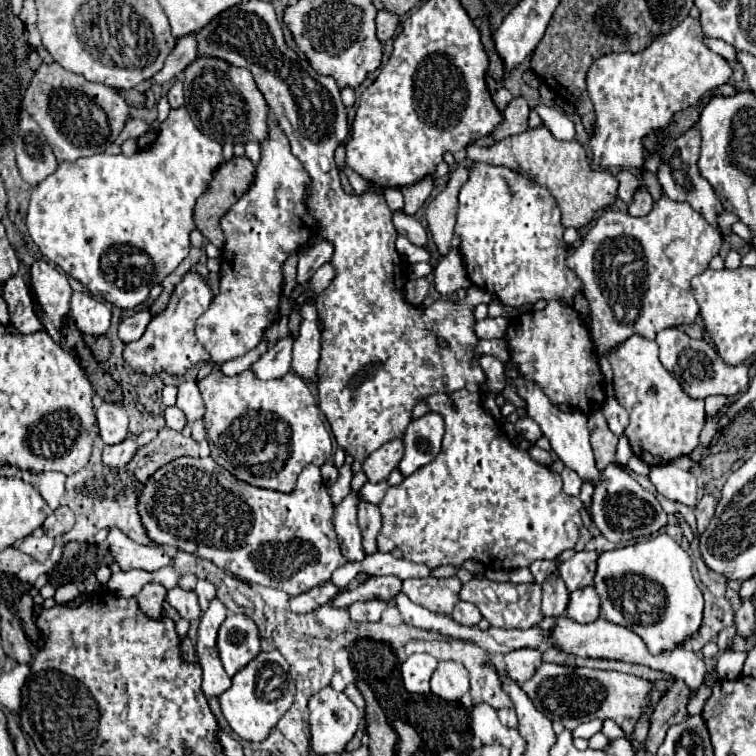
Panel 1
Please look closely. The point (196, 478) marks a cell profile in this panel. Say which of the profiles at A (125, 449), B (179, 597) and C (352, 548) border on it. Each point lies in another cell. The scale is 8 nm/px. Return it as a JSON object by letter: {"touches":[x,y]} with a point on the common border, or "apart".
{"A":"apart","B":"apart","C":{"touches":[336,536]}}

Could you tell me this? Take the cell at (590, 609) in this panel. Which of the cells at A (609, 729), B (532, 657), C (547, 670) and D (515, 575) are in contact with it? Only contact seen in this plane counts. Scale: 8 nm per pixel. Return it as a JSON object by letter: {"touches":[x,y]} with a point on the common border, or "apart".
{"A":"apart","B":"apart","C":"apart","D":"apart"}

